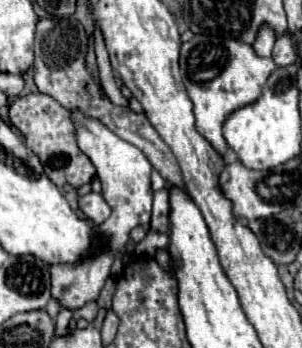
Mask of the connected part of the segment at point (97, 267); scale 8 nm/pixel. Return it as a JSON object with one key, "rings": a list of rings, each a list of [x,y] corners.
{"rings":[[[81,112],[71,114],[77,126],[77,138],[79,138],[79,148],[89,156],[93,162],[97,176],[103,184],[103,198],[111,208],[111,216],[95,226],[95,244],[89,254],[81,256],[75,264],[71,266],[61,266],[53,264],[51,266],[51,294],[53,298],[61,300],[61,306],[77,310],[89,300],[97,300],[109,272],[111,272],[111,262],[117,252],[123,250],[123,246],[129,242],[129,232],[135,226],[149,226],[151,220],[151,204],[153,204],[153,190],[151,190],[151,162],[139,148],[133,144],[121,140],[115,136],[107,126],[103,126],[97,120],[85,118]]]}

